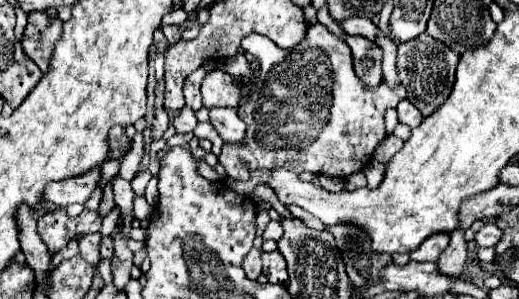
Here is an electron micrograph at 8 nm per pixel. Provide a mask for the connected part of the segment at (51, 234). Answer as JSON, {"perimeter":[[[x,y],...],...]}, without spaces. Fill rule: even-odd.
{"perimeter":[[[54,210],[38,218],[38,234],[48,246],[50,254],[62,250],[70,240],[100,230],[100,216],[94,210],[84,210],[80,216],[70,218],[66,210]]]}

